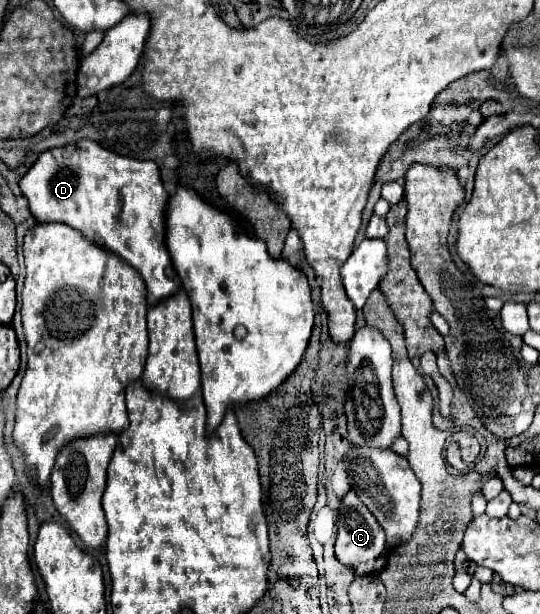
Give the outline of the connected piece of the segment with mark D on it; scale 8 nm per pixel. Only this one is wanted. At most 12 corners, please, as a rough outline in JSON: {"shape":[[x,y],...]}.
{"shape":[[97,142],[43,152],[19,180],[135,268],[147,304],[179,292],[157,164]]}

